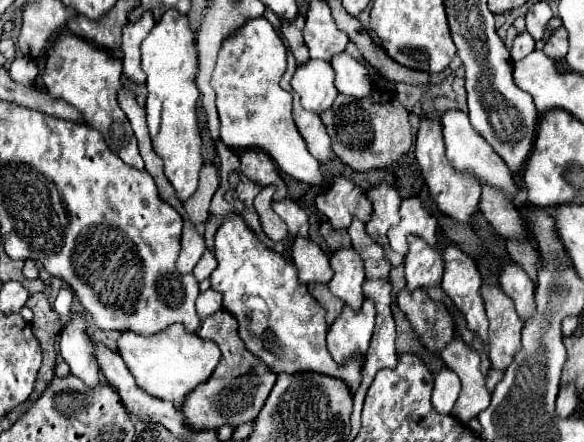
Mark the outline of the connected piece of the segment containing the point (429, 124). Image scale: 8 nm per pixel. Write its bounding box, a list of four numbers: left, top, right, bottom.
[415,119,481,223]

